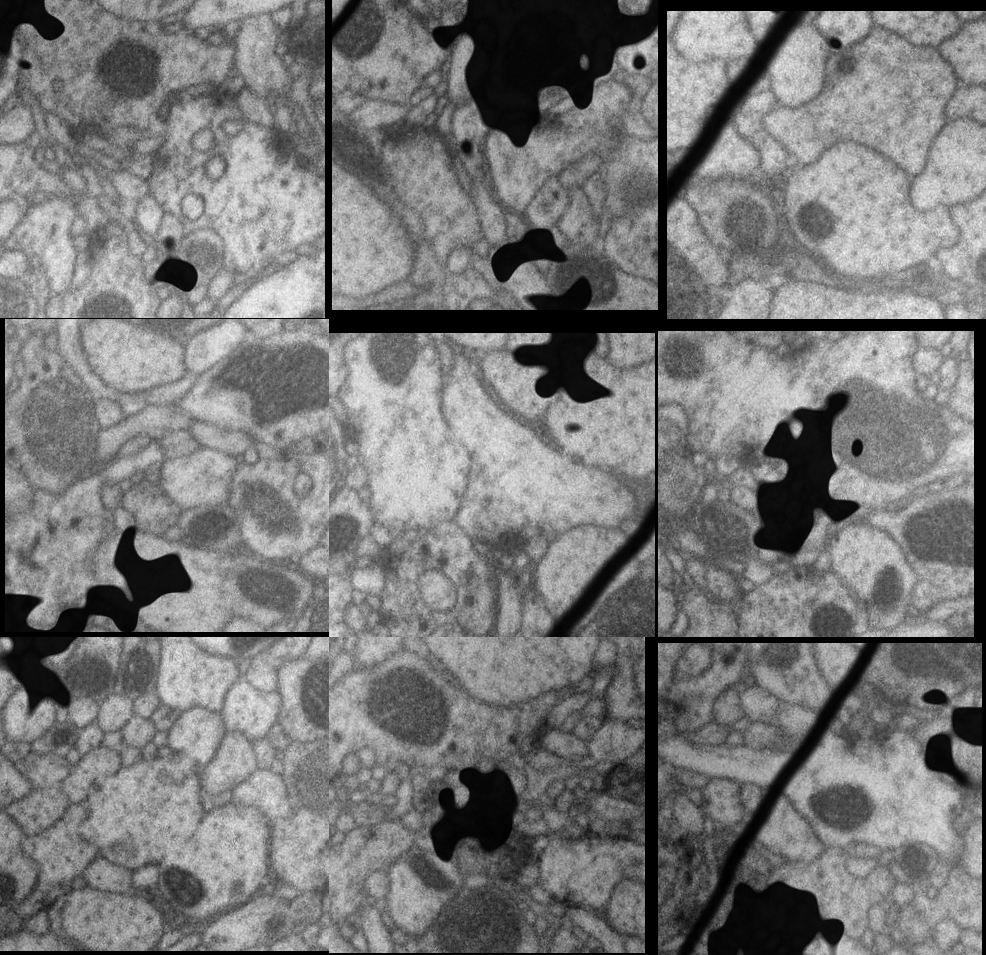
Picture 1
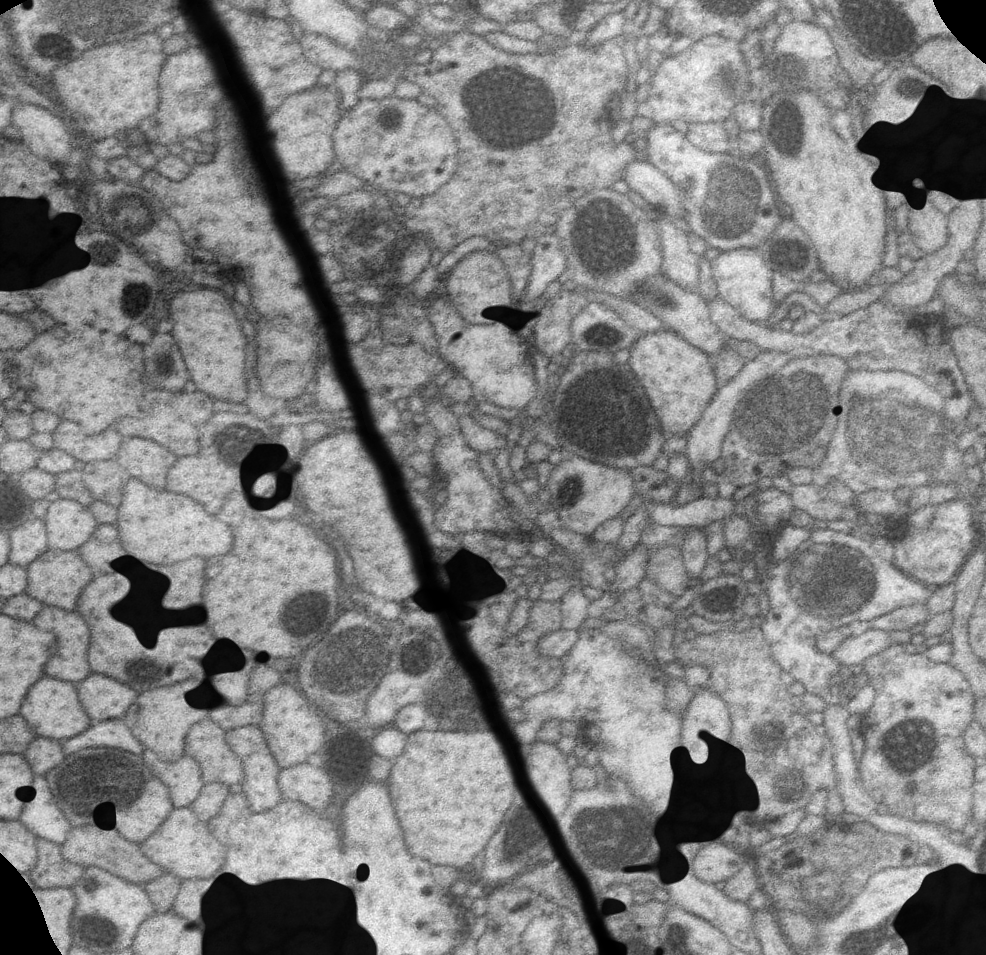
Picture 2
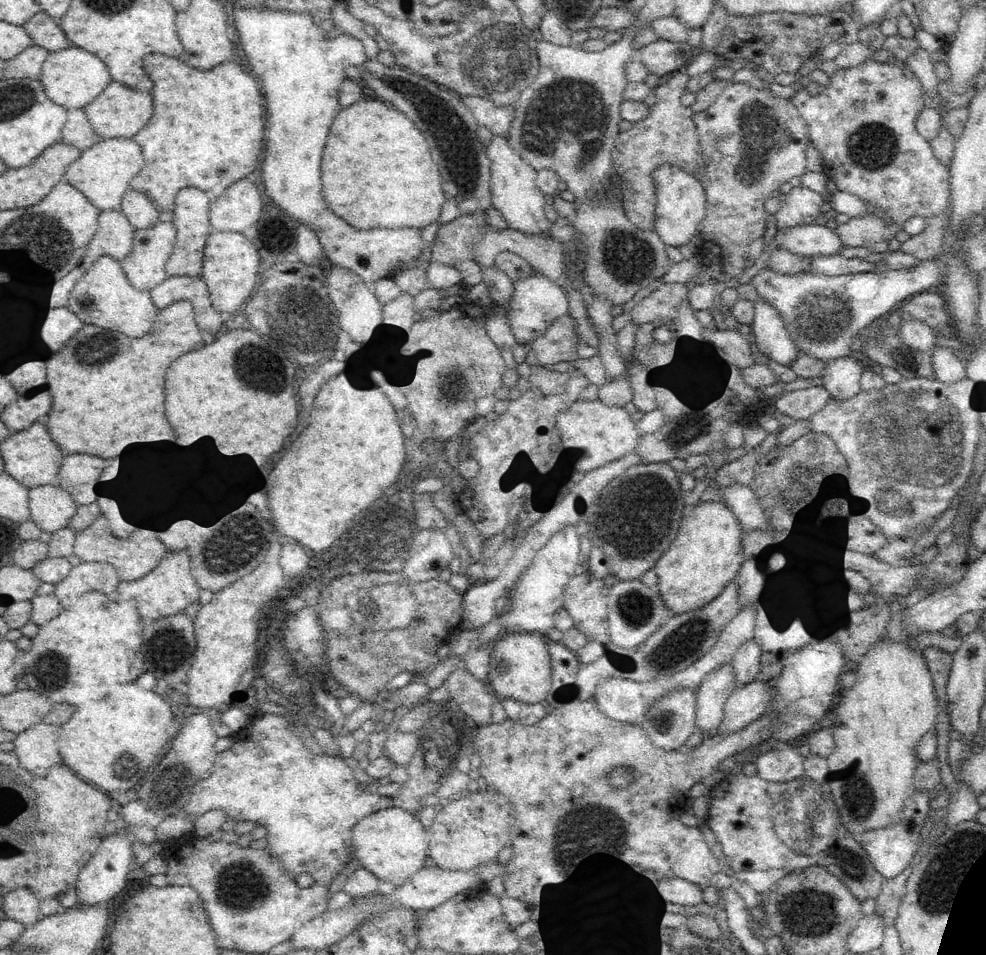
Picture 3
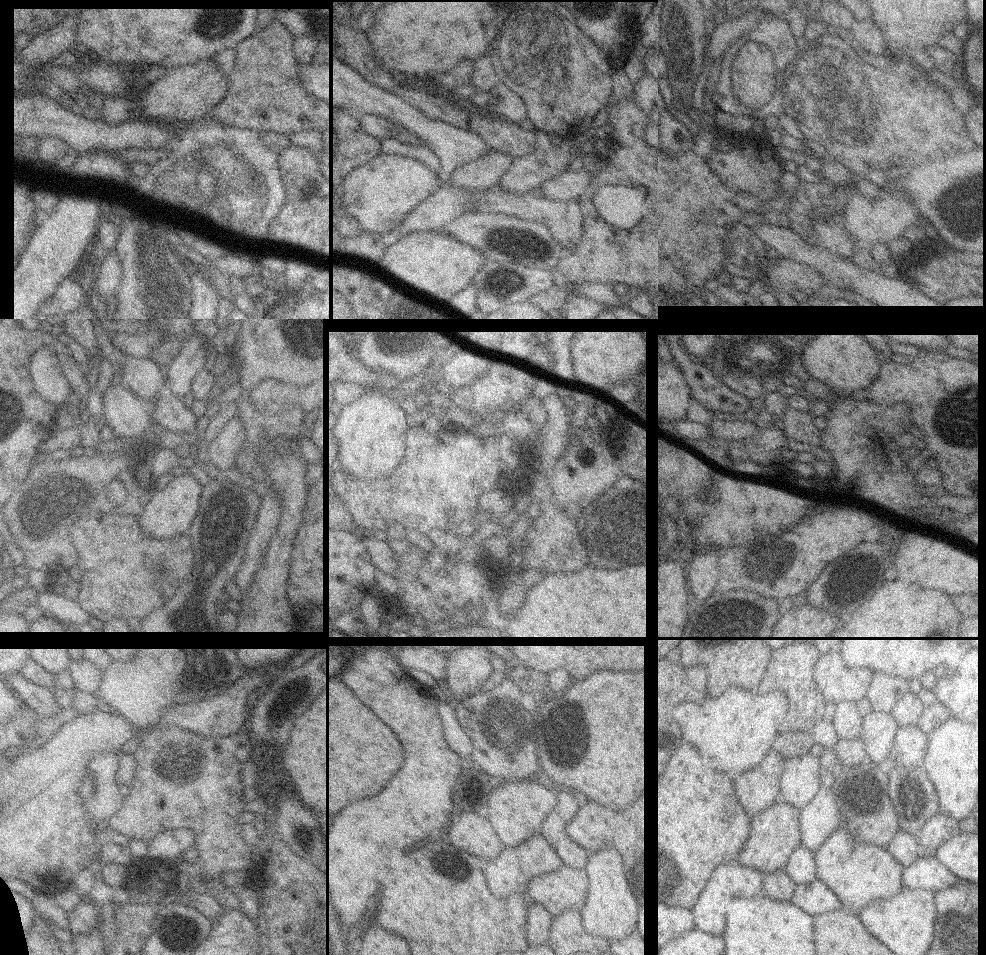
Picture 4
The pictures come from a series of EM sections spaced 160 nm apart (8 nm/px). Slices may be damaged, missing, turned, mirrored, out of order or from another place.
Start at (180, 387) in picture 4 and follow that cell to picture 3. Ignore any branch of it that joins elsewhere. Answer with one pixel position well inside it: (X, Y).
(771, 335)

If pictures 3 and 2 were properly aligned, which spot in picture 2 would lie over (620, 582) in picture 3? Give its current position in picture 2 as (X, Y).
(586, 358)

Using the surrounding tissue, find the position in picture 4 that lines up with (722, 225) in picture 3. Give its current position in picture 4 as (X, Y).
(150, 473)

